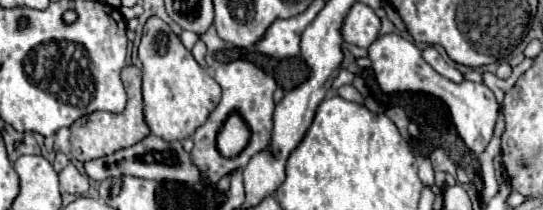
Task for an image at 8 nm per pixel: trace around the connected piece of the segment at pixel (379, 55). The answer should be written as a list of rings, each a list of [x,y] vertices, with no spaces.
[[[396,33],[378,37],[368,47],[368,57],[372,61],[376,81],[384,93],[422,91],[422,93],[430,93],[430,95],[442,99],[448,105],[452,123],[466,147],[474,153],[482,153],[486,149],[486,145],[490,143],[490,139],[494,135],[494,125],[498,119],[498,101],[484,83],[472,83],[472,81],[454,83],[454,81],[442,77],[422,59],[420,49],[412,41],[408,41]]]

